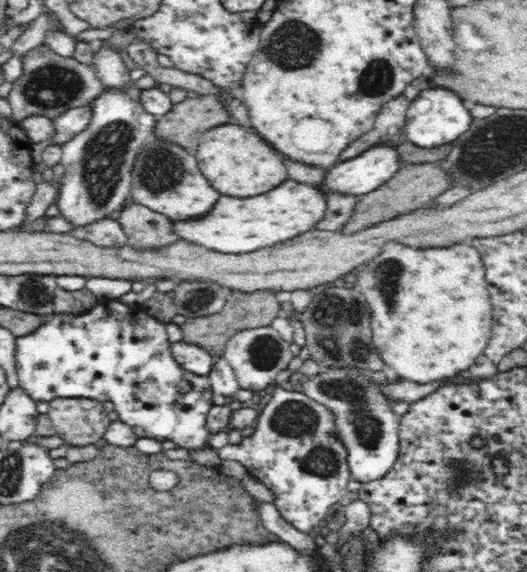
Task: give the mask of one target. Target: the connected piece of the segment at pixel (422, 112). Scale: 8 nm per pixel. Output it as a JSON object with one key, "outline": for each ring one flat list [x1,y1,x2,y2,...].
{"outline":[[429,88,422,92,410,102,406,112,407,138,421,148,440,147,441,144,453,142,457,136,461,136,471,124,469,110,463,106,461,98,455,96,449,90,443,88]]}

